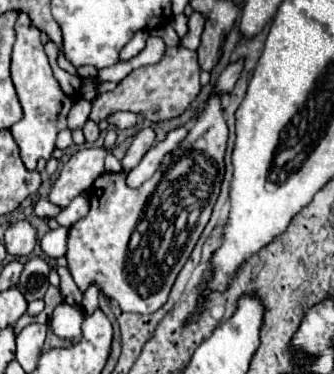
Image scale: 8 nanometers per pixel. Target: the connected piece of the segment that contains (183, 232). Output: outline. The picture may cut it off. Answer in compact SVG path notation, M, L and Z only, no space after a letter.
M211 97L205 109L199 113L193 123L189 137L177 147L177 155L171 153L163 159L161 167L155 175L145 181L141 187L131 189L125 183L125 171L121 173L103 173L95 179L93 189L87 193L91 209L69 229L67 239L67 269L71 271L73 281L81 291L87 289L89 283L97 283L99 289L113 301L119 303L123 311L133 313L153 313L165 305L171 285L189 259L201 231L205 229L211 209L219 197L219 187L223 181L225 165L225 145L227 145L227 123L223 119L223 109L219 105L219 97Z

